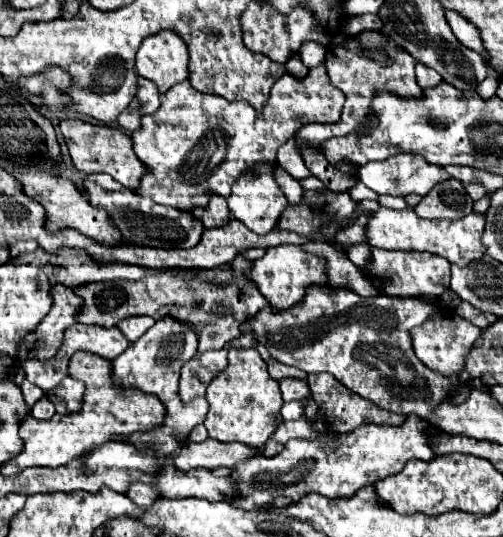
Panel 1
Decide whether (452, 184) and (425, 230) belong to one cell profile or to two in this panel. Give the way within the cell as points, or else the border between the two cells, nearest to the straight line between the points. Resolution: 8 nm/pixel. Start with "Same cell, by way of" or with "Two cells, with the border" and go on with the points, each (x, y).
Two cells, with the border (414, 209), (415, 213), (419, 217), (422, 217), (426, 220), (457, 220), (462, 219), (463, 217), (466, 217), (467, 215), (470, 215), (473, 212)

